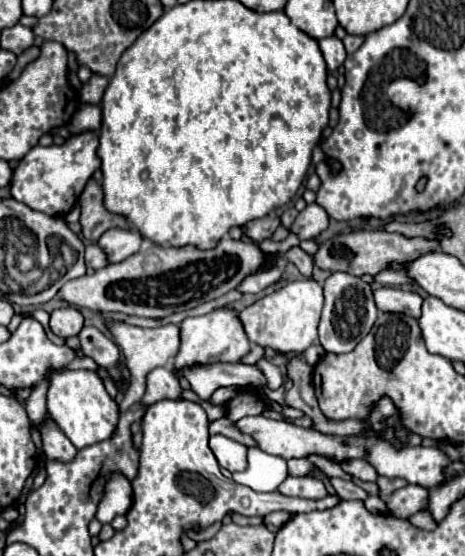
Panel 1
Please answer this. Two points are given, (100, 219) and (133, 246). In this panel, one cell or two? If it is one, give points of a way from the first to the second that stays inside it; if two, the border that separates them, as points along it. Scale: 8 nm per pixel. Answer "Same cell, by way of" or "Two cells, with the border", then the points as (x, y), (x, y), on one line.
Two cells, with the border (97, 242), (100, 236), (110, 228), (120, 227), (129, 229), (130, 226)

